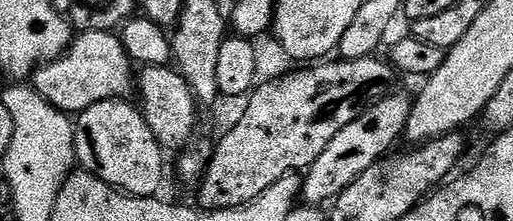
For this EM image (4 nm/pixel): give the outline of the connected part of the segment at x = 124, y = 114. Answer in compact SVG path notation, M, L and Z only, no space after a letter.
M125 99L101 100L77 113L74 120L74 159L83 172L92 172L111 188L127 196L154 198L162 188L164 149L141 111Z

